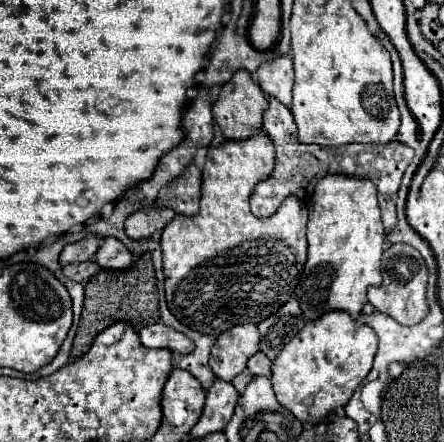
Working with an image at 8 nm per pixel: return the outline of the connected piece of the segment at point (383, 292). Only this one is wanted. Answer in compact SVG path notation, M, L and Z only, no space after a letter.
M394 244L382 254L382 286L368 290L368 302L382 314L394 318L402 326L418 324L428 314L426 304L426 282L428 268L418 250L406 244Z

